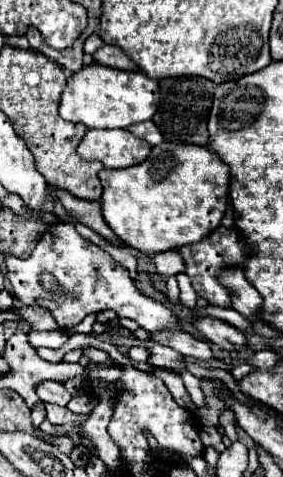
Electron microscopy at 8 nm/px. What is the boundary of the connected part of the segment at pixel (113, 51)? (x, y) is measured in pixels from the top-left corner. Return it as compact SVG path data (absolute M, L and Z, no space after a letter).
M105 44L103 48L99 48L99 50L93 54L93 58L95 58L95 62L101 64L101 66L119 68L119 70L139 70L139 68L135 68L133 60L131 60L127 54L123 54L123 50L117 48L117 46Z

